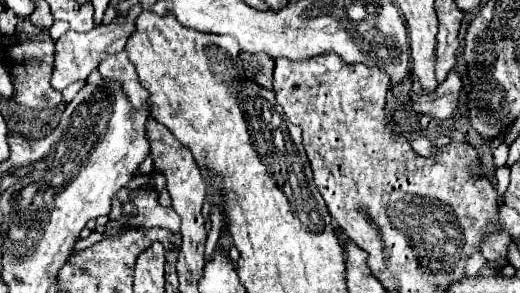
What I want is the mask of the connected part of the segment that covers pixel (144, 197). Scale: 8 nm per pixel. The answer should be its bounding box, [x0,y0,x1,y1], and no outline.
[118,190,180,232]

